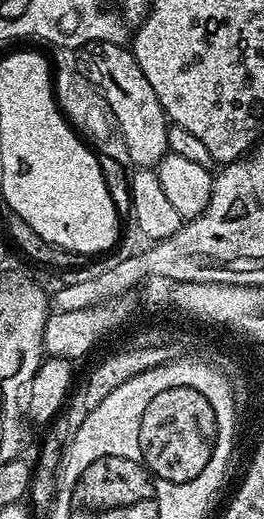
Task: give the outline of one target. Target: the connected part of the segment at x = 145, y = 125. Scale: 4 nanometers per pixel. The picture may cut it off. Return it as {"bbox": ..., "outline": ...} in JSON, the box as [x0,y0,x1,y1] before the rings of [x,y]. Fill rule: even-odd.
{"bbox":[87,42,170,168],"outline":[[[97,42],[87,45],[87,52],[88,64],[92,67],[91,75],[99,84],[102,94],[114,112],[127,159],[131,162],[133,160],[136,168],[156,168],[160,161],[169,155],[170,121],[164,115],[162,102],[158,102],[158,94],[154,94],[150,82],[146,82],[146,74],[142,74],[142,66],[138,66],[134,54],[124,44]]]}

